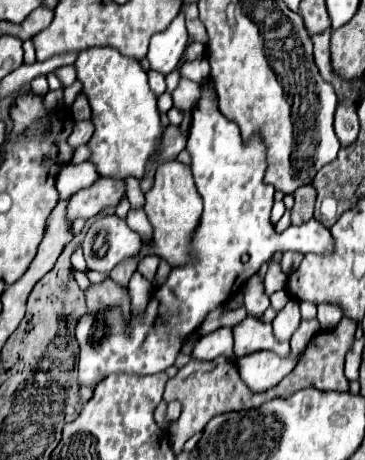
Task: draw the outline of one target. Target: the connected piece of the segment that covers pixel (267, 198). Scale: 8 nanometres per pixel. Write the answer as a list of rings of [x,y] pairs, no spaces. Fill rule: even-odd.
[[[208,82],[208,88],[210,90],[202,94],[200,102],[192,110],[192,128],[186,146],[192,158],[194,182],[203,198],[202,218],[190,242],[190,250],[194,250],[194,258],[190,258],[190,266],[184,266],[182,270],[174,270],[174,268],[170,270],[166,282],[162,286],[156,286],[156,290],[152,292],[144,312],[140,314],[130,312],[126,320],[120,308],[110,308],[110,310],[102,310],[102,314],[82,314],[78,318],[76,340],[80,346],[80,360],[78,360],[80,386],[94,386],[96,382],[104,380],[110,374],[156,374],[172,366],[182,348],[182,342],[204,322],[204,318],[214,308],[222,306],[231,295],[239,292],[248,279],[256,274],[256,270],[272,258],[274,252],[292,250],[300,254],[308,254],[308,252],[330,254],[330,250],[334,250],[334,236],[316,218],[308,220],[302,226],[290,226],[284,232],[276,232],[270,220],[270,212],[274,204],[274,186],[264,182],[266,150],[262,146],[262,140],[254,136],[254,140],[250,140],[244,146],[238,126],[226,120],[220,114],[216,102],[212,100],[214,84]]]

